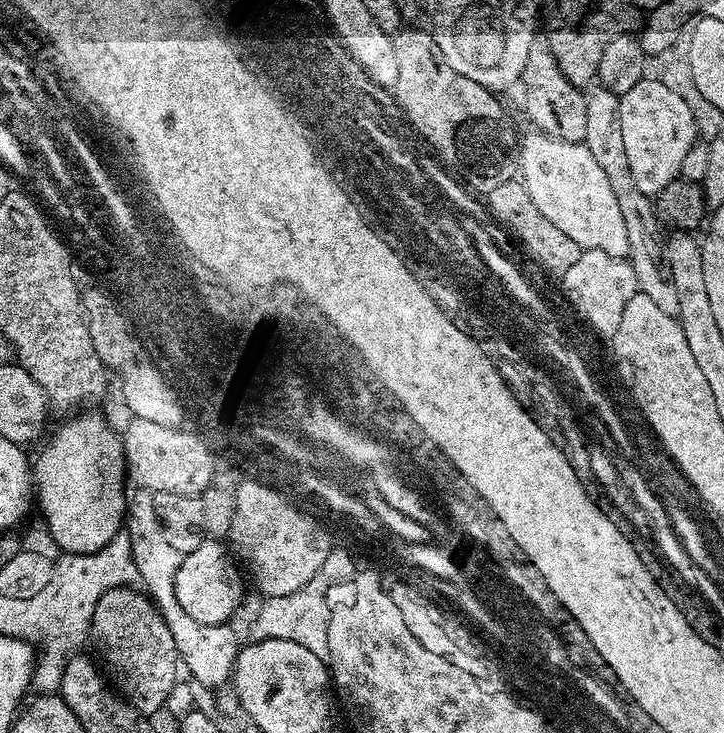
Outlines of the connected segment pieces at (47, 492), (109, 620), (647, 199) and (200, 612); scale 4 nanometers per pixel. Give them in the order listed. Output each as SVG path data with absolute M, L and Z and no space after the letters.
M88 412L85 416L76 416L44 449L40 457L34 460L34 492L40 495L40 508L44 511L44 520L48 523L48 532L61 553L90 554L102 550L121 532L126 520L124 510L124 476L126 480L126 457L124 442L108 429L108 424L100 416Z
M132 586L106 590L106 594L102 594L102 598L98 598L98 606L94 606L94 618L90 632L94 640L96 636L96 644L100 647L100 656L104 659L103 667L105 669L108 667L112 671L111 683L119 689L123 699L127 700L137 712L152 714L148 712L156 712L159 708L163 709L167 705L170 690L178 682L178 676L176 676L178 655L174 637L167 628L162 614L143 591L140 593L135 592L136 590Z
M596 86L587 93L586 106L586 138L582 143L594 154L598 166L606 174L610 187L614 189L614 198L618 202L620 213L626 225L626 242L628 255L626 259L632 263L636 291L646 294L666 314L679 317L678 289L674 286L674 278L670 274L668 259L664 257L665 241L660 240L662 225L656 218L653 197L642 194L630 175L630 162L626 162L626 145L622 142L622 122L620 121L620 97L610 90Z
M216 538L205 539L204 544L198 546L198 550L185 555L184 562L177 572L176 594L178 604L186 610L186 614L190 614L190 617L197 622L213 625L226 624L233 619L231 616L235 614L236 607L240 604L240 595L244 592L243 586L240 585L240 572L236 569L235 563L237 564L237 561L229 545Z

